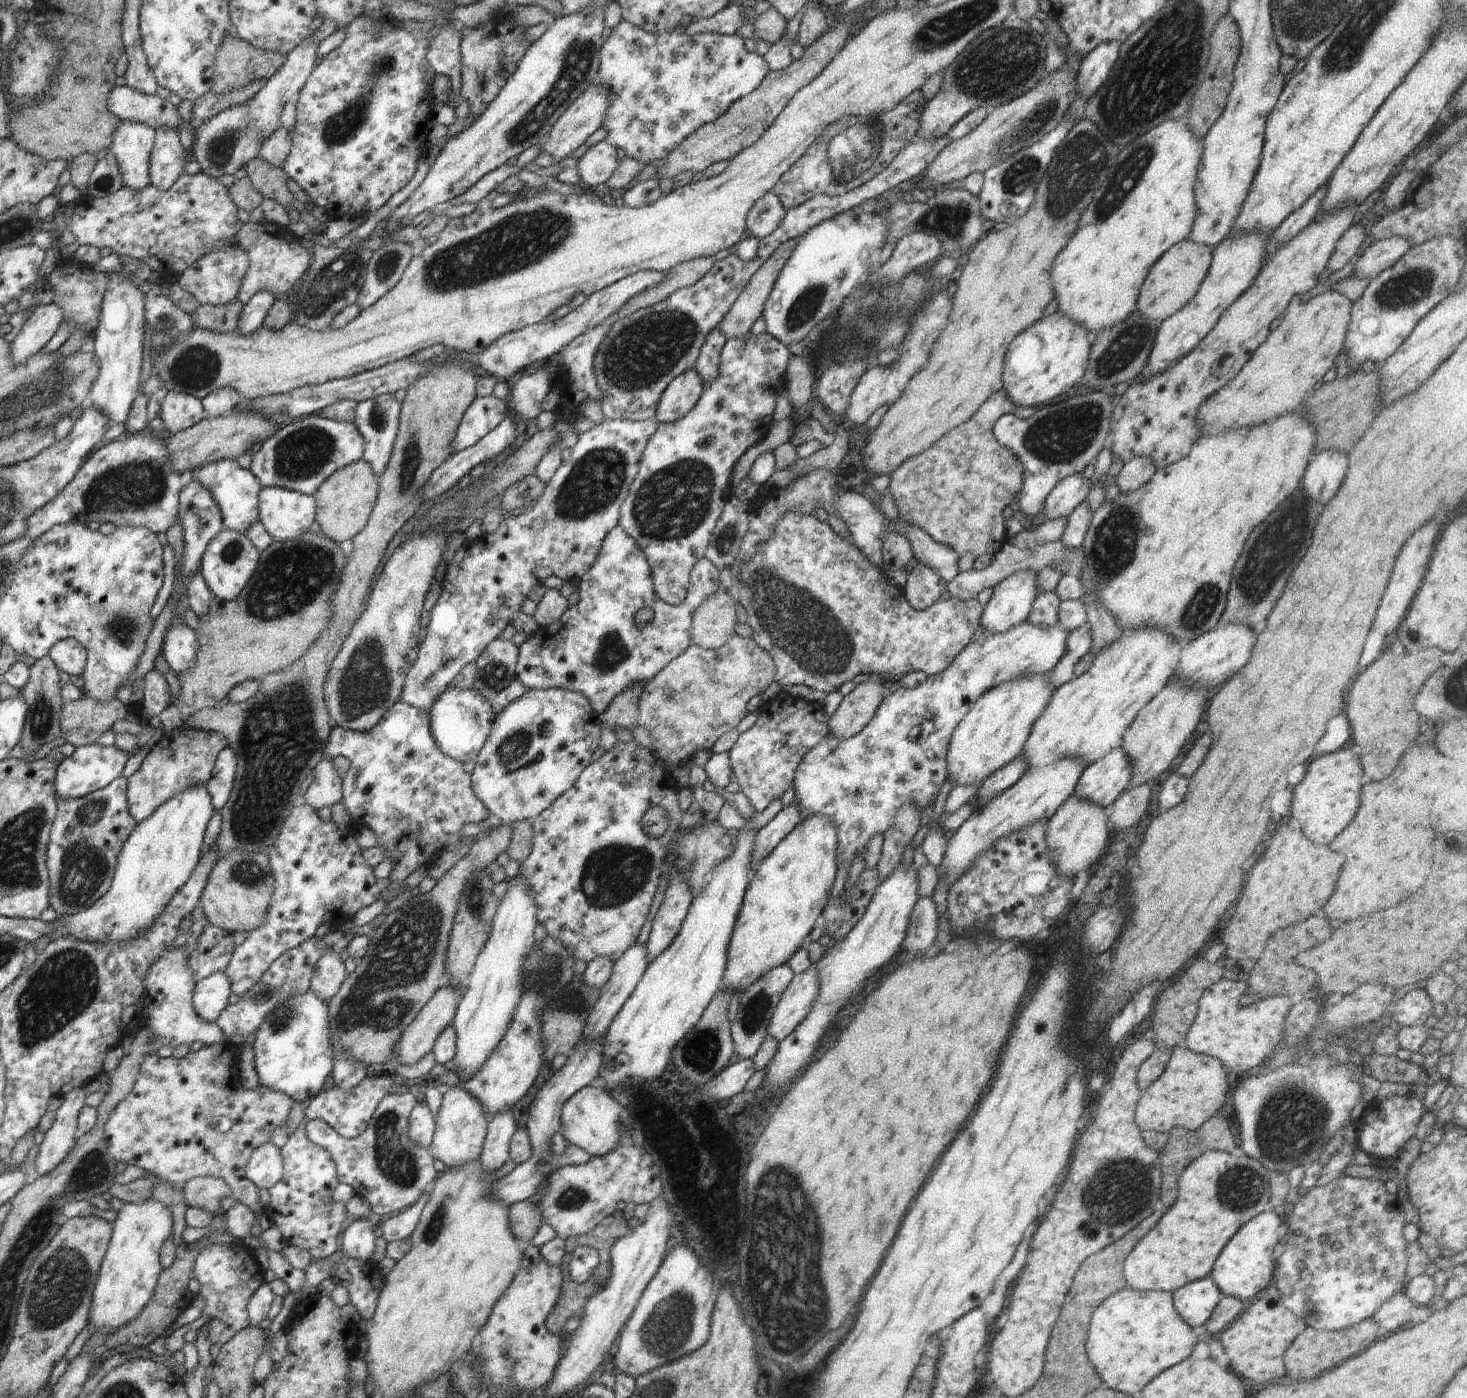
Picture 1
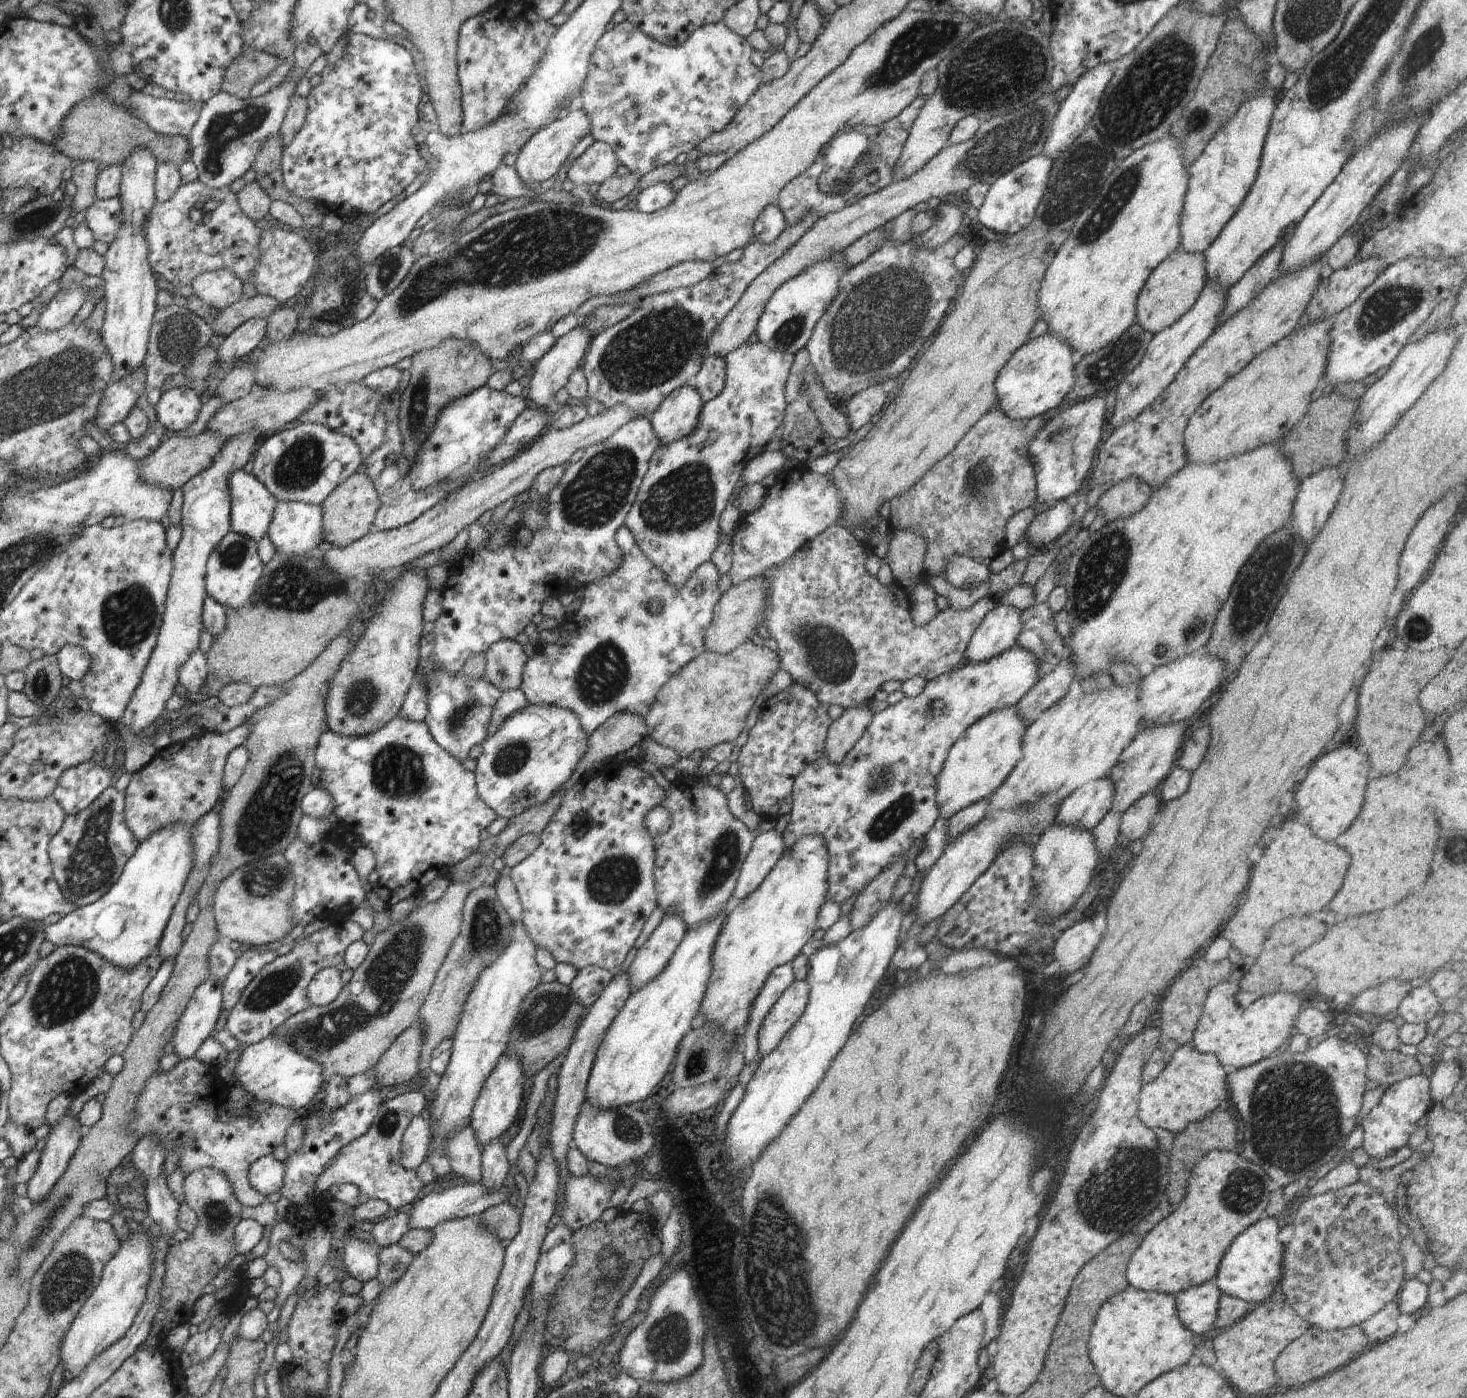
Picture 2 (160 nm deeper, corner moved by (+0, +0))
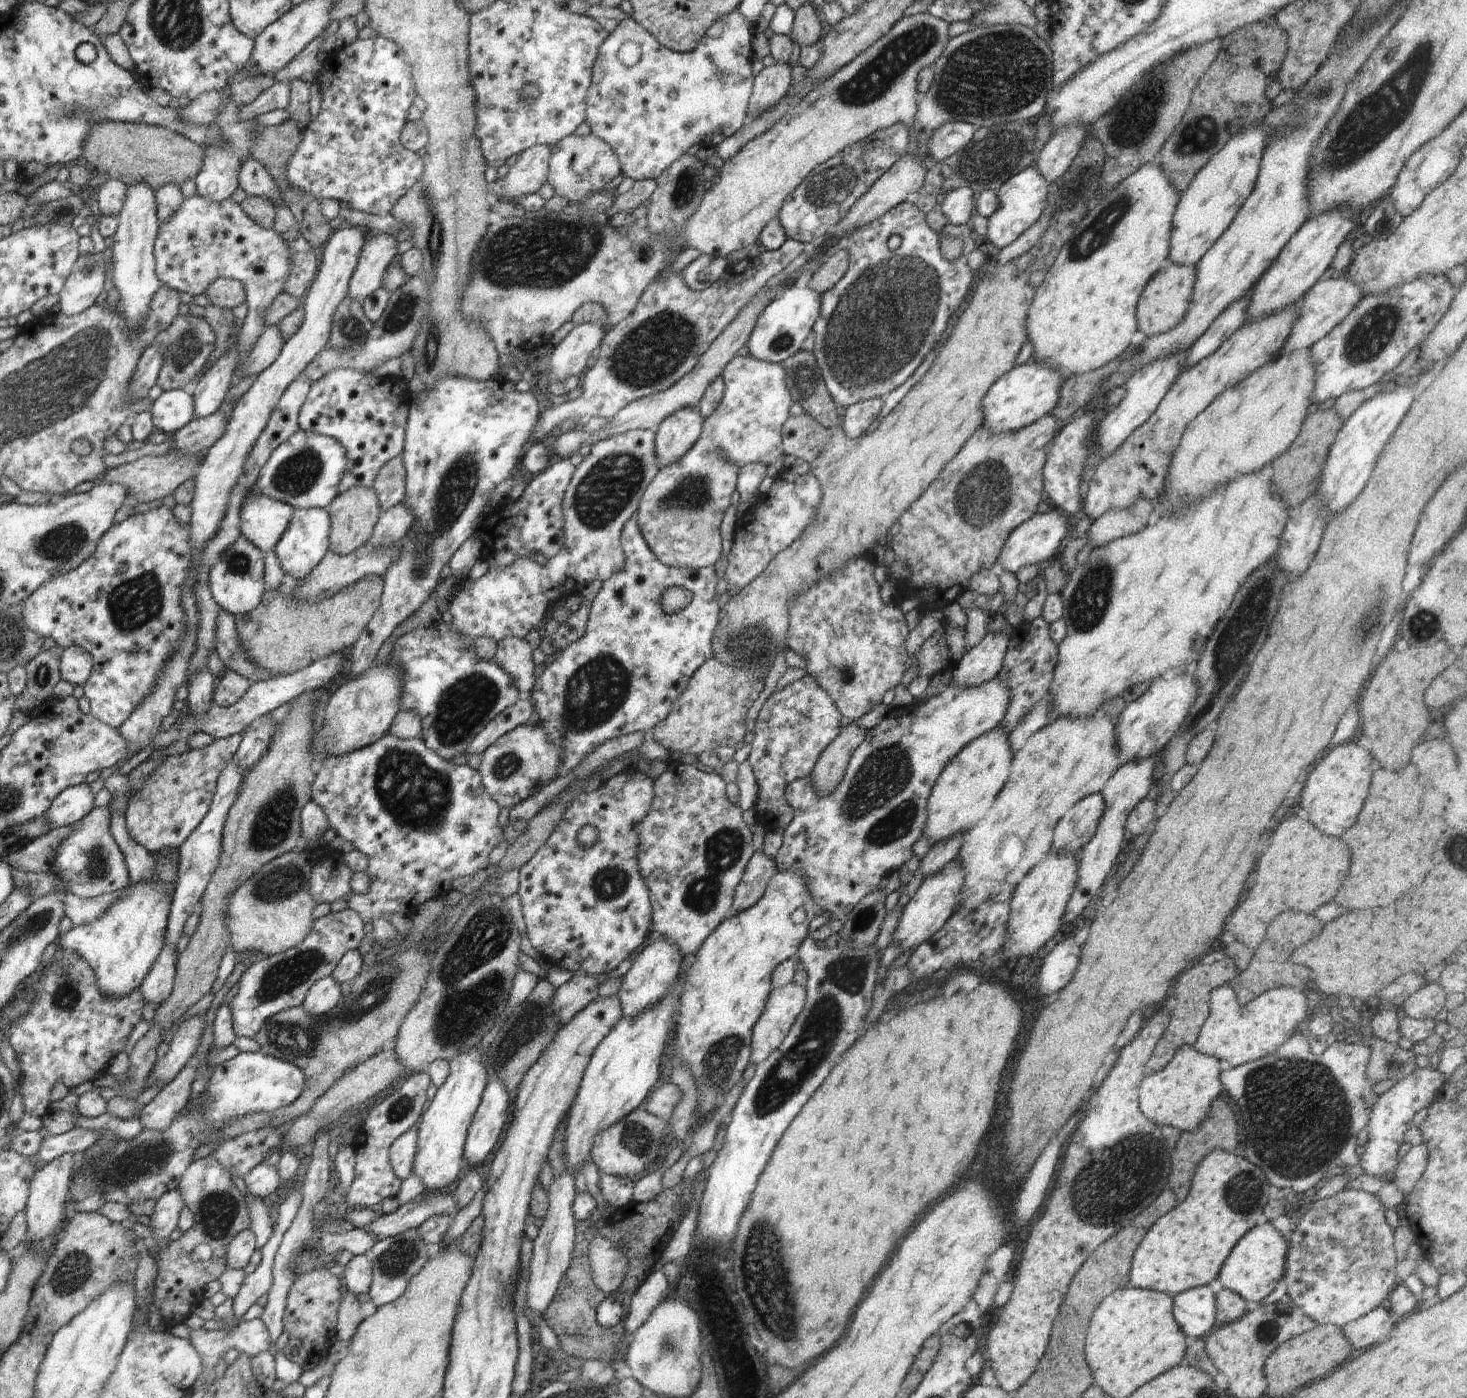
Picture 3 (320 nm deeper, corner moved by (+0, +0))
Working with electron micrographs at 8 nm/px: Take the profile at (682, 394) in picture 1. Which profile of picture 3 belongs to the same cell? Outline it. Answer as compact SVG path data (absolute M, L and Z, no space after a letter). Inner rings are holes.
M686 407L660 423L655 432L655 453L662 467L675 463L694 446L704 421L696 408Z

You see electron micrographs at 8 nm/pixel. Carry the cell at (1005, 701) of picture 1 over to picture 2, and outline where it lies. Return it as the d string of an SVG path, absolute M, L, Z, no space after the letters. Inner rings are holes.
M1006 706L992 710L966 731L948 750L941 774L936 782L936 799L940 816L950 819L960 810L976 804L993 793L1004 783L1022 756L1022 738L1027 730L1026 722L1018 716L1018 706Z

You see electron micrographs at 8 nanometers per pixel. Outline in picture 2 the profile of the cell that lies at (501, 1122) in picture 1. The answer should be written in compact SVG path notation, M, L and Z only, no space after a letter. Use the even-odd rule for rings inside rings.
M496 1138L496 1140L488 1142L481 1152L481 1180L479 1184L486 1186L486 1190L498 1190L502 1186L502 1182L505 1182L505 1179L509 1176L510 1164L506 1157L506 1147L500 1143L499 1139Z

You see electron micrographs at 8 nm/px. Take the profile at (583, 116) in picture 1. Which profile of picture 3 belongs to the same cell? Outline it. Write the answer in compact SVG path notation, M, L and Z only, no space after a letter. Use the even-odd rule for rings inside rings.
M536 144L520 152L518 160L511 167L504 180L488 186L488 192L493 199L513 201L519 204L519 200L526 194L536 194L547 181L550 156L550 145Z

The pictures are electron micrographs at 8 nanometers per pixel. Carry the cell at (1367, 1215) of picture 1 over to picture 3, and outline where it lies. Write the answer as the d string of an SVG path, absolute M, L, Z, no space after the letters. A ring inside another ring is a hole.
M1348 1189L1324 1199L1312 1200L1306 1214L1293 1227L1287 1238L1288 1252L1284 1282L1288 1288L1286 1301L1293 1302L1318 1325L1342 1328L1377 1306L1386 1304L1390 1291L1396 1286L1394 1231L1385 1217L1386 1208L1375 1194Z

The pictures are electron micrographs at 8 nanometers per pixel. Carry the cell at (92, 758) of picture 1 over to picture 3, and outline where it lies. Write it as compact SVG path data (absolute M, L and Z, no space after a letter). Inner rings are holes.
M82 782L77 786L64 788L52 806L45 813L48 831L58 826L68 826L80 822L90 810L94 809L95 795L90 784Z

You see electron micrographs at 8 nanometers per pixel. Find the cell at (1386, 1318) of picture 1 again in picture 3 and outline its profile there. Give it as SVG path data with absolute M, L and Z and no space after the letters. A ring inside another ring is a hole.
M1382 1305L1345 1324L1341 1331L1353 1348L1360 1350L1385 1340L1392 1327L1400 1320L1402 1318L1393 1314L1386 1305Z

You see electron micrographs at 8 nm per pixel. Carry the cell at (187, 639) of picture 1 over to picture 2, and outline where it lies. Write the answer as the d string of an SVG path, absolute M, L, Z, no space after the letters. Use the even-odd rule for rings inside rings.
M198 648L190 658L182 662L182 668L178 670L178 682L186 688L190 698L200 698L200 690L206 682L209 666L206 662L205 653Z

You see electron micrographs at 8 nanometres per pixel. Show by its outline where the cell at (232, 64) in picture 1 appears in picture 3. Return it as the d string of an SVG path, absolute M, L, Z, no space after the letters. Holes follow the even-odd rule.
M245 68L238 71L233 78L228 88L231 100L238 108L253 103L260 94L276 82L272 75L249 75Z

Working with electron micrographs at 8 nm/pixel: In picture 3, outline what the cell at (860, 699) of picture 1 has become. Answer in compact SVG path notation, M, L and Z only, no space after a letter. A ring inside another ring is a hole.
M855 721L843 724L840 734L820 754L809 776L818 796L832 794L842 782L852 753L862 744L866 731Z

